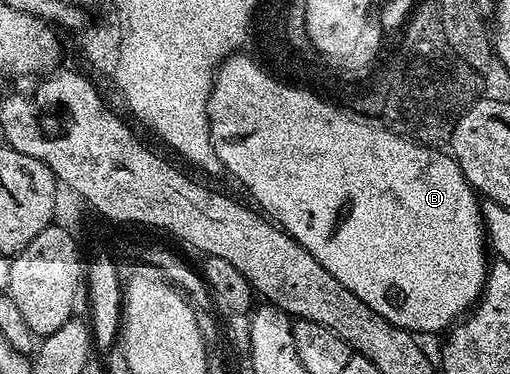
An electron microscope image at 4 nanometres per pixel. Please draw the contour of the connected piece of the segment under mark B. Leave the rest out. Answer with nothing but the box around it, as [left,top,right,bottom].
[207,54,489,334]

